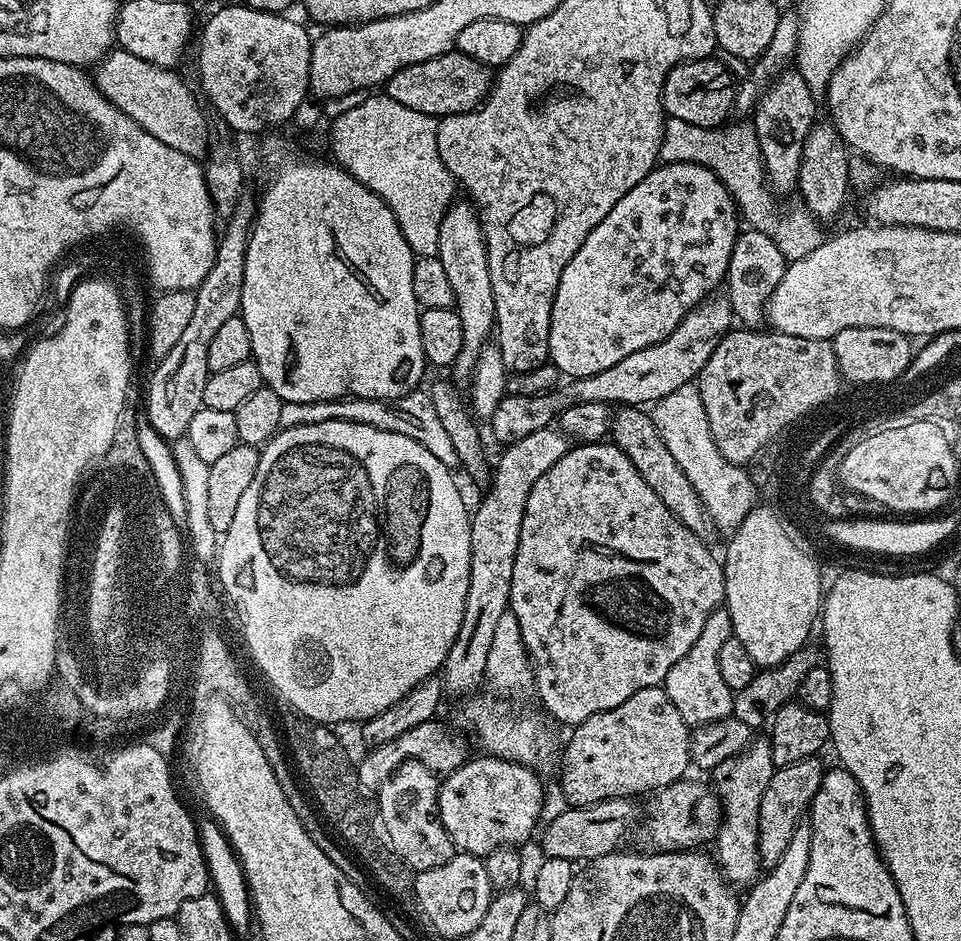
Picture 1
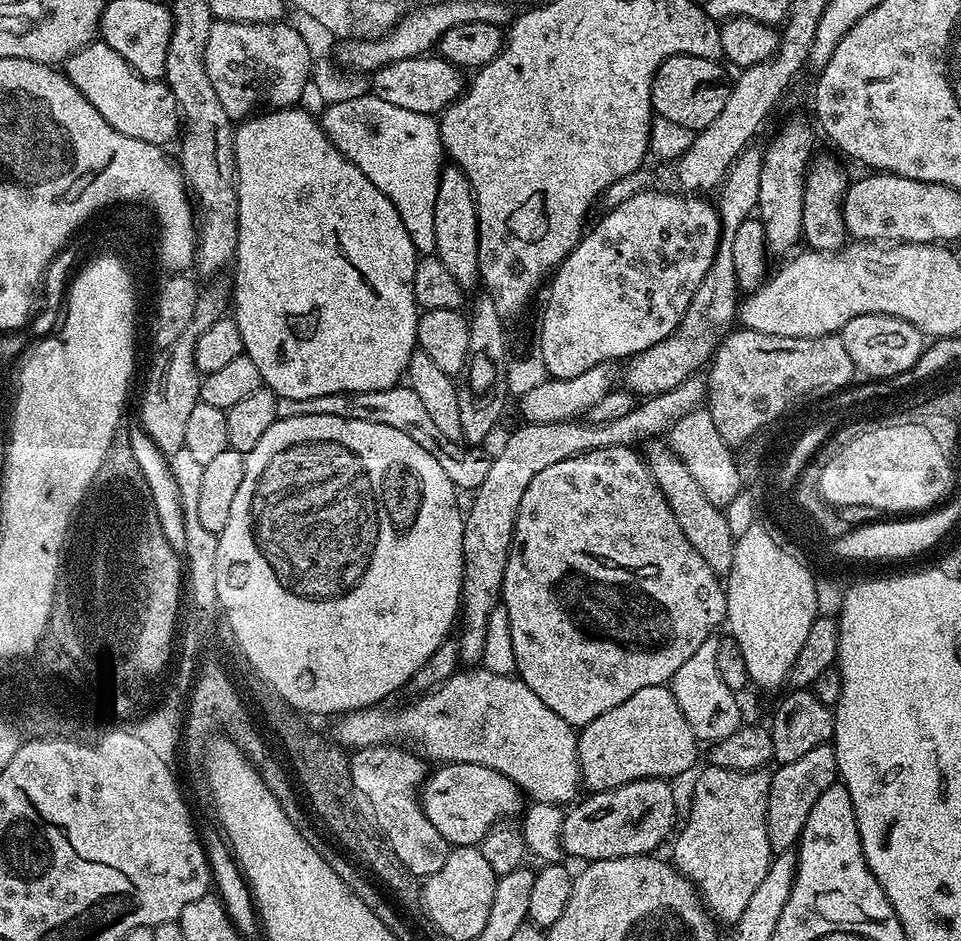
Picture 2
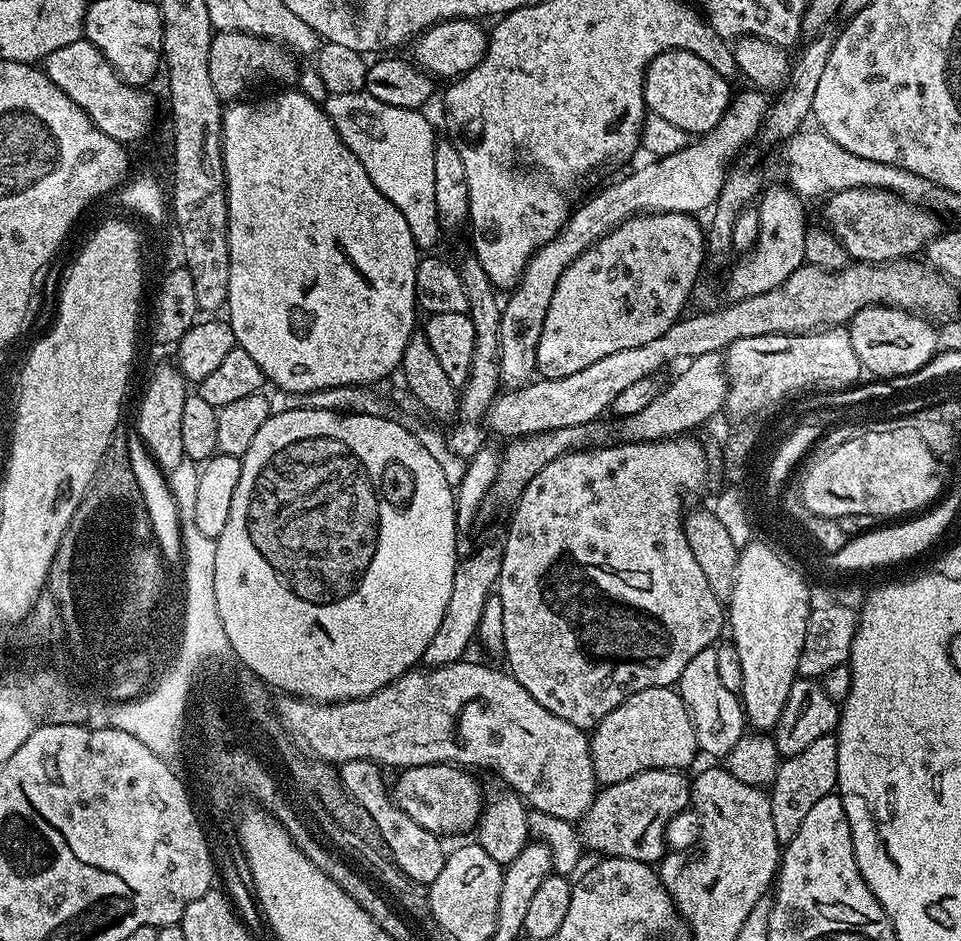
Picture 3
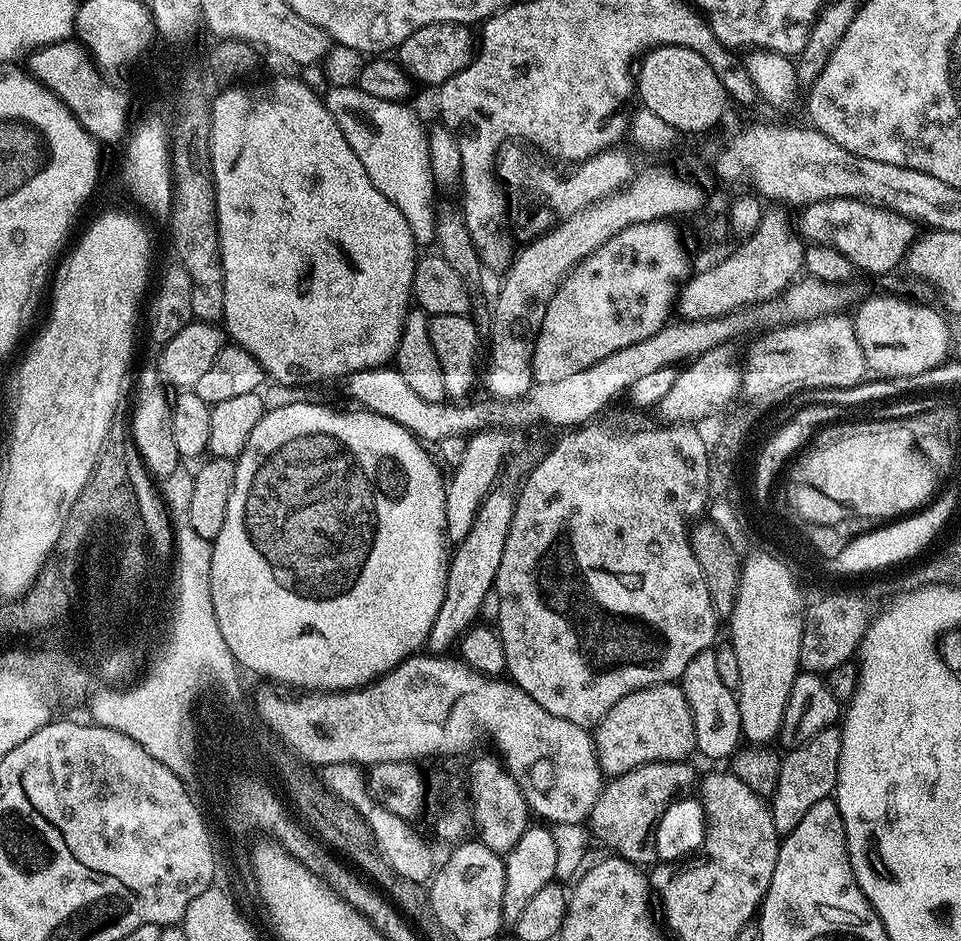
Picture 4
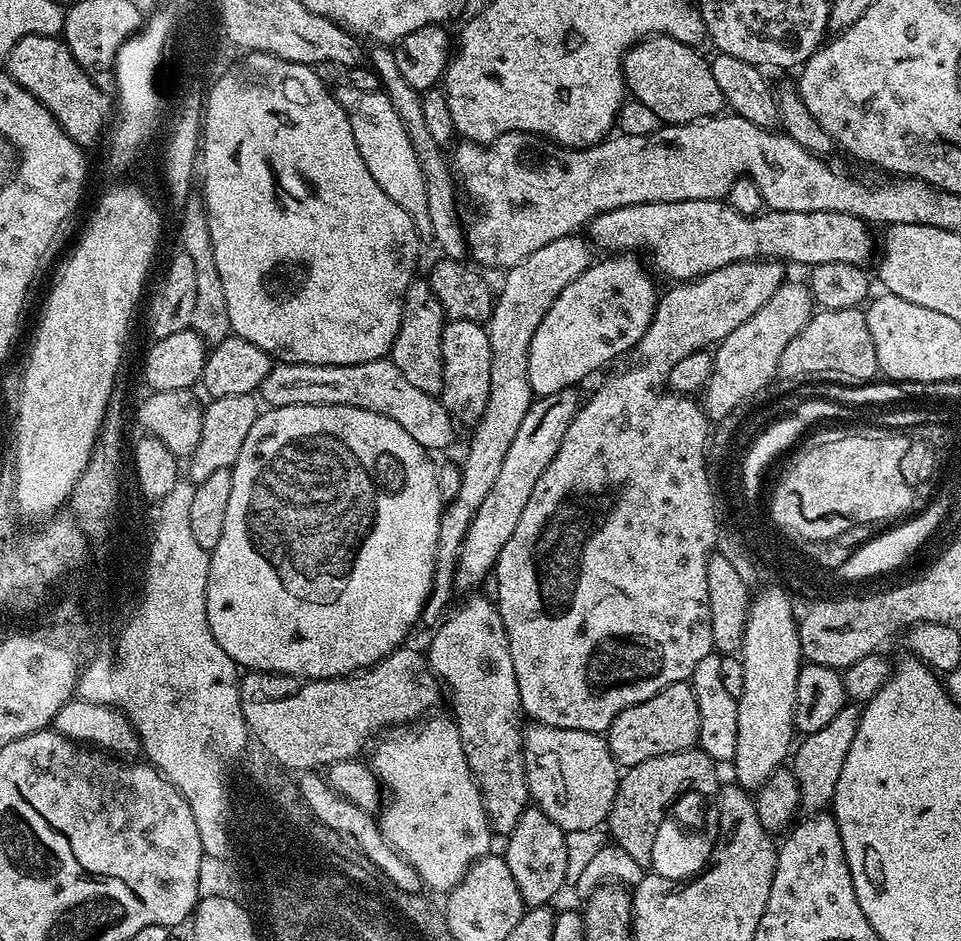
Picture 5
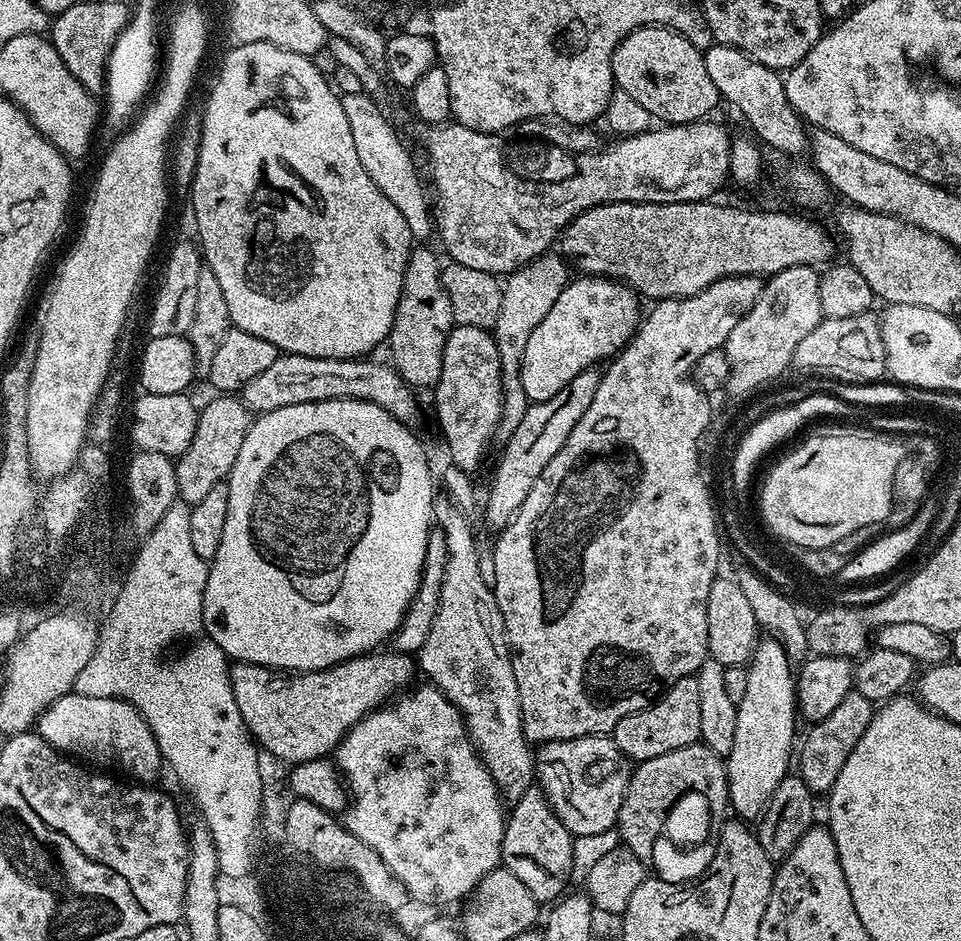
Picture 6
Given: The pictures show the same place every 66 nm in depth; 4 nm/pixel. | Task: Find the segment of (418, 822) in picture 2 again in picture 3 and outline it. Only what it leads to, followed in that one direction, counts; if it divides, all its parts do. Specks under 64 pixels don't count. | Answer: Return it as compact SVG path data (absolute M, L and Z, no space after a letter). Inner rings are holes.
M345 760L339 768L338 779L344 785L344 791L363 806L366 814L370 814L370 818L374 818L374 826L378 826L384 839L384 846L393 862L407 876L414 878L414 882L432 884L434 878L438 878L438 873L442 871L446 855L446 848L440 845L441 837L418 826L418 822L414 822L414 818L410 818L410 814L406 814L392 800L386 784L384 788L383 782L380 781L381 765L374 764L370 760Z

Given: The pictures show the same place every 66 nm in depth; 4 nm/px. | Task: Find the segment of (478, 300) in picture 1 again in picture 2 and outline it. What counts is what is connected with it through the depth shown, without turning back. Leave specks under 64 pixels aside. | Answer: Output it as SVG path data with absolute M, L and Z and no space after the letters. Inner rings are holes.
M445 163L440 169L438 198L434 198L434 255L454 274L454 282L465 290L481 283L480 275L480 223L476 209L476 195L470 186L470 178L457 164Z

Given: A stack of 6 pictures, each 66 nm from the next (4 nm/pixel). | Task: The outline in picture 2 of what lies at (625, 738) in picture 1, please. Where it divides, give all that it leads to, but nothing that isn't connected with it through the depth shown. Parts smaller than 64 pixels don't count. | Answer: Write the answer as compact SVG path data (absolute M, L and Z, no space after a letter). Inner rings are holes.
M663 684L646 686L646 690L630 694L622 706L614 706L614 710L606 710L606 714L598 714L594 722L583 725L576 738L580 778L589 793L614 790L635 780L668 780L680 776L695 766L696 747L698 741L694 730L690 730L690 722L686 722L682 710L678 710L671 687Z

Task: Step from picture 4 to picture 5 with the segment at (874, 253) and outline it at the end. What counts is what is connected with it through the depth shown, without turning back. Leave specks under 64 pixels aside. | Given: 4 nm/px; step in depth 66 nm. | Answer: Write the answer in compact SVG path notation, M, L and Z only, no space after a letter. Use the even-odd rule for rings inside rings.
M679 200L678 202L662 202L661 204L631 204L625 208L615 208L609 212L603 212L595 216L587 225L586 236L597 249L599 249L598 247L605 248L603 251L608 254L632 254L640 250L636 248L644 247L645 253L643 252L643 255L646 257L646 260L646 255L648 255L649 261L647 260L647 263L657 277L665 276L668 282L683 282L686 280L696 280L699 276L706 275L707 272L713 272L722 266L730 266L739 260L774 260L777 262L787 262L789 265L792 263L805 264L805 266L814 264L859 264L864 266L867 265L867 260L871 256L873 259L874 256L874 244L872 248L872 236L868 231L870 231L869 225L865 221L859 220L854 214L844 214L834 210L818 210L817 212L773 212L765 210L759 216L743 216L738 214L738 210L731 208L724 200Z

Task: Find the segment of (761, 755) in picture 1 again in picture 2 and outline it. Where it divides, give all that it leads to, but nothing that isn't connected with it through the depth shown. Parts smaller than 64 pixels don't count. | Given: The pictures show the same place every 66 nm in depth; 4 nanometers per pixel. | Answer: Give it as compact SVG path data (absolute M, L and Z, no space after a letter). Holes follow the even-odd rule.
M708 766L692 788L692 813L680 833L675 833L670 863L691 880L704 907L721 925L735 925L746 902L758 890L774 853L766 834L766 806L771 775L767 771L739 772Z

